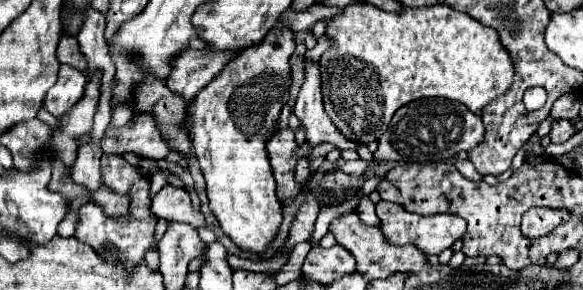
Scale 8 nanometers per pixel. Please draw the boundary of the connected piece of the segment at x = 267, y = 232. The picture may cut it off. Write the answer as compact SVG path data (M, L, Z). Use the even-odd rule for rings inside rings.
M288 27L270 31L260 43L244 49L234 61L230 61L220 75L216 75L206 89L202 89L190 101L190 137L194 153L198 155L200 169L206 179L210 209L216 215L222 231L234 241L236 247L248 253L264 253L276 239L282 225L282 203L276 197L276 181L268 163L264 141L276 131L276 123L284 103L288 101L290 65L288 59L294 53L294 35Z

